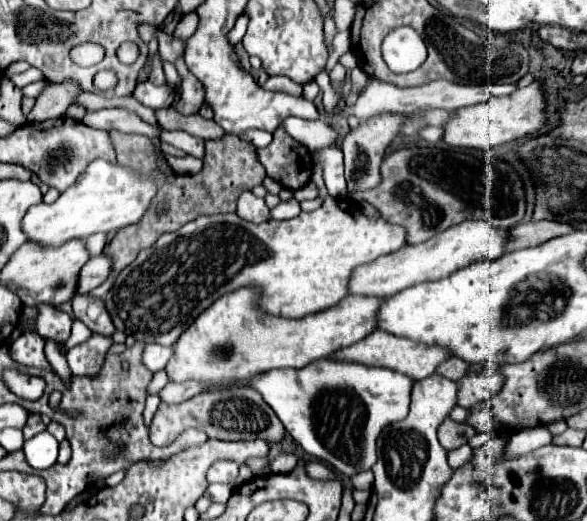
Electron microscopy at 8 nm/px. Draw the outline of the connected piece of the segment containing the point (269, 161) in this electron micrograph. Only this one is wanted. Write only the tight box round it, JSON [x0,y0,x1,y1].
[257,125,313,190]

